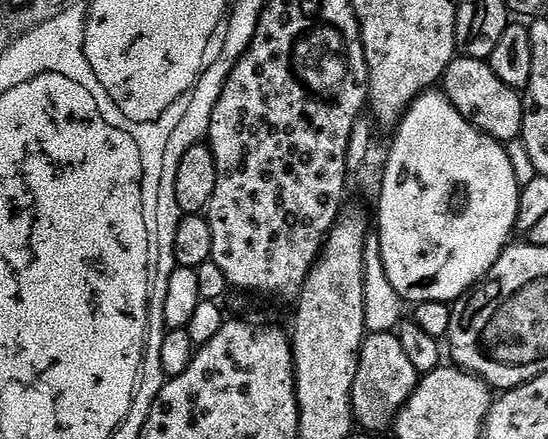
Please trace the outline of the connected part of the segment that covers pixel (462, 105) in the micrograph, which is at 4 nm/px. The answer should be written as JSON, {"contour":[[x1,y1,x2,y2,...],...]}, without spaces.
{"contour":[[456,55,445,70,441,81,441,91,447,101,462,116,470,118,475,127,494,140,518,141,523,134,523,98,516,89,505,86,497,74,493,74,486,60,474,60,468,56]]}

